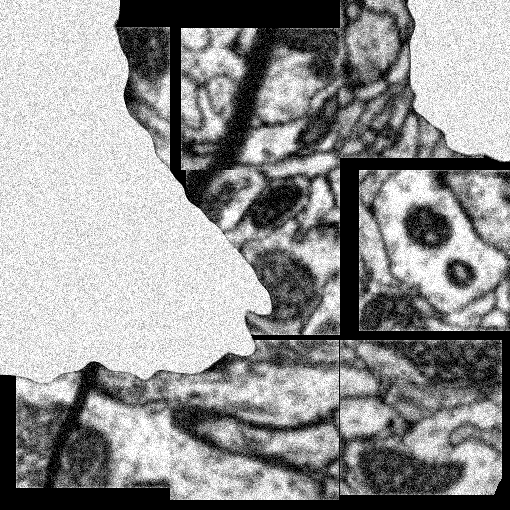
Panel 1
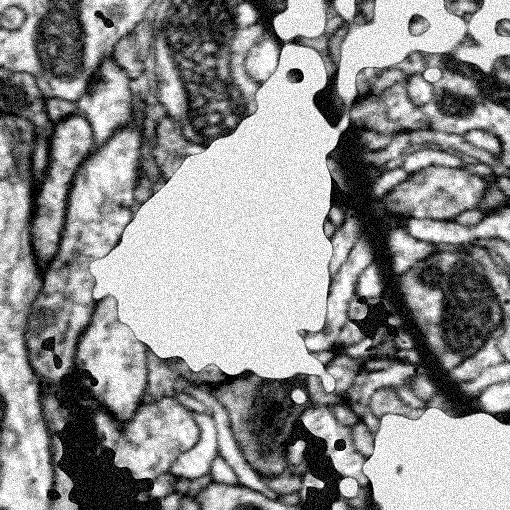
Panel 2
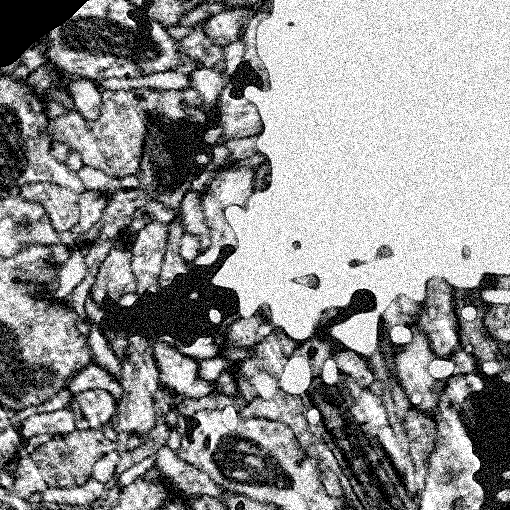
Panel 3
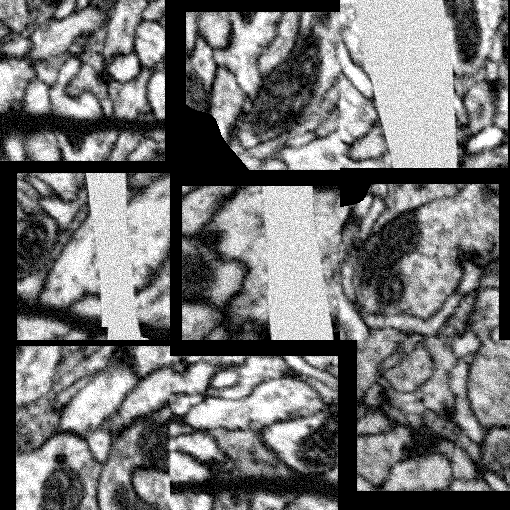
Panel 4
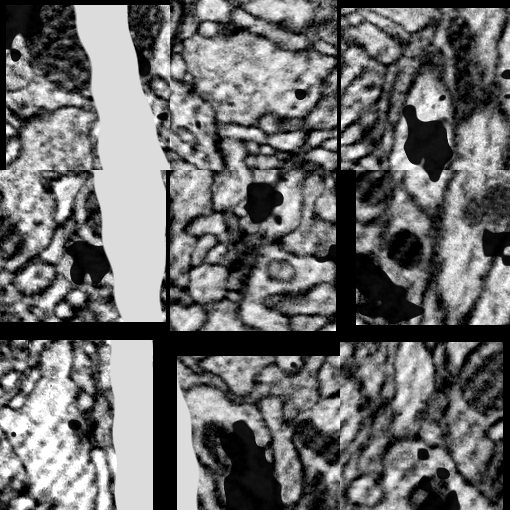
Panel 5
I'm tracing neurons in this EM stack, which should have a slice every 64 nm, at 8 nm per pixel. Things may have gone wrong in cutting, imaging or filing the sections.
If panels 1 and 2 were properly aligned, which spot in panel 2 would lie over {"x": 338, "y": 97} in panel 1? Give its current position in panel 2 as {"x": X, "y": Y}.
{"x": 401, "y": 256}

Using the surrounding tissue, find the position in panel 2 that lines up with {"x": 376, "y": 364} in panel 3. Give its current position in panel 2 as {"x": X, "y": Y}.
{"x": 150, "y": 140}

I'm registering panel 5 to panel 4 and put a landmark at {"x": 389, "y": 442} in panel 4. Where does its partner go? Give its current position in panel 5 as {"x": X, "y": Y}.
{"x": 189, "y": 174}

